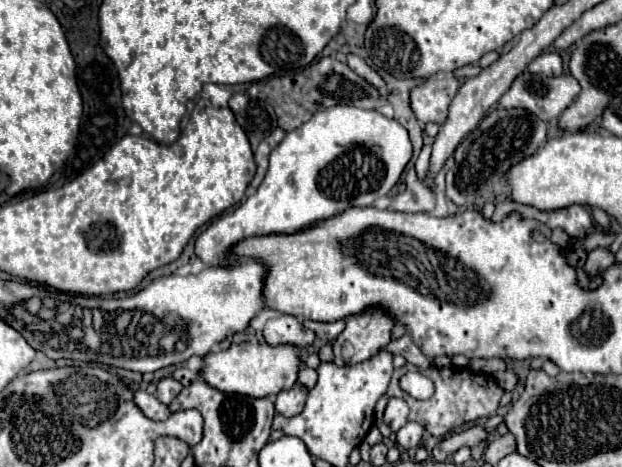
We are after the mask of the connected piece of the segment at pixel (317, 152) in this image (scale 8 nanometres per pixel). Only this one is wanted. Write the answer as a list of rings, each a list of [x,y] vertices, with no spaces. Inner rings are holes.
[[[333,106],[329,110],[315,112],[311,120],[303,126],[291,130],[283,142],[269,156],[269,170],[253,196],[249,196],[243,204],[239,204],[231,214],[219,216],[211,222],[211,226],[199,234],[195,240],[195,254],[211,266],[229,266],[233,262],[231,250],[245,238],[253,234],[291,234],[293,230],[301,230],[301,226],[309,226],[309,222],[325,220],[333,214],[339,214],[353,206],[369,206],[375,198],[385,196],[401,178],[407,162],[411,160],[411,142],[407,130],[393,118],[379,114],[377,110],[363,110],[355,106]],[[375,156],[383,166],[373,166]]]

